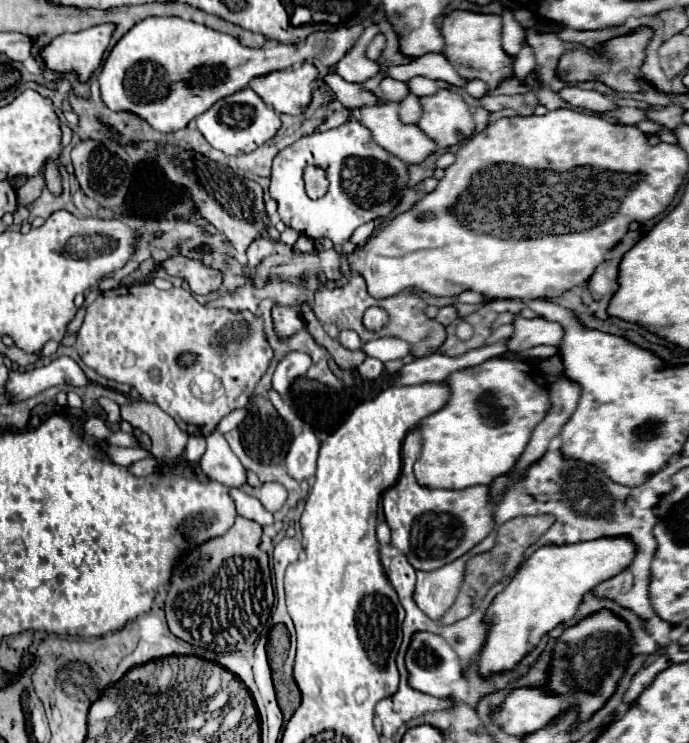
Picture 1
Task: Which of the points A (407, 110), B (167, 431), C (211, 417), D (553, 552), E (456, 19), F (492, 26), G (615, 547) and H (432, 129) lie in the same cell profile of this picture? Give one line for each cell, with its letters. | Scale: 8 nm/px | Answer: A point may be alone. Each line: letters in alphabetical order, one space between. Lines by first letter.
A
B
C
D G
E F
H

